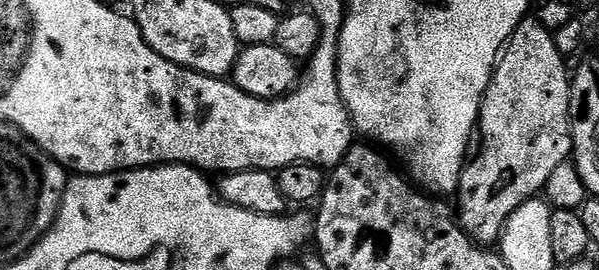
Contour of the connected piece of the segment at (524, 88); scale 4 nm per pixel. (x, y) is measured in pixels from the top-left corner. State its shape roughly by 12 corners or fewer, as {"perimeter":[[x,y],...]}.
{"perimeter":[[528,17],[479,106],[457,218],[480,245],[573,155],[571,75]]}

